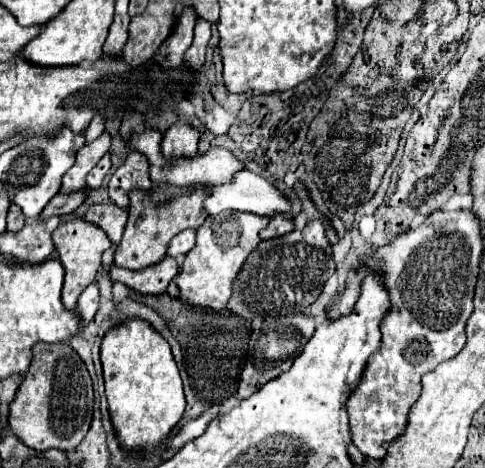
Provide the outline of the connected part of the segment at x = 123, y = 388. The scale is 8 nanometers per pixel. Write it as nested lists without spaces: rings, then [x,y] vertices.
[[[130,317],[102,337],[100,359],[108,409],[122,447],[142,451],[156,447],[182,419],[186,407],[182,379],[168,341],[148,321]]]

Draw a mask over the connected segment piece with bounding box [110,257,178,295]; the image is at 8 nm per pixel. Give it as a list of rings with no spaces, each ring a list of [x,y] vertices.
[[[164,257],[160,263],[144,269],[144,271],[126,271],[112,263],[110,277],[112,281],[124,283],[126,287],[142,293],[142,295],[162,295],[168,289],[168,283],[178,273],[178,263],[172,257]]]

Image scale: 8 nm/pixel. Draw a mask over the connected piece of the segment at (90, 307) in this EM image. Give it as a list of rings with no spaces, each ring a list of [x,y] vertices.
[[[92,283],[82,295],[80,295],[80,301],[76,305],[76,317],[82,321],[82,327],[86,327],[92,317],[96,315],[96,309],[98,309],[98,301],[100,301],[100,291],[98,291],[98,285]]]

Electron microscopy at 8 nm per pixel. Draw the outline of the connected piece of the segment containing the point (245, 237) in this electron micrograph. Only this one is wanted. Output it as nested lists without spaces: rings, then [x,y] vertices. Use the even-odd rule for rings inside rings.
[[[232,211],[208,217],[204,225],[196,231],[196,247],[184,257],[184,263],[176,277],[180,299],[188,305],[206,307],[212,311],[226,311],[226,305],[232,297],[232,283],[248,255],[260,243],[258,233],[264,227],[268,227],[268,219],[256,217],[254,213]]]

